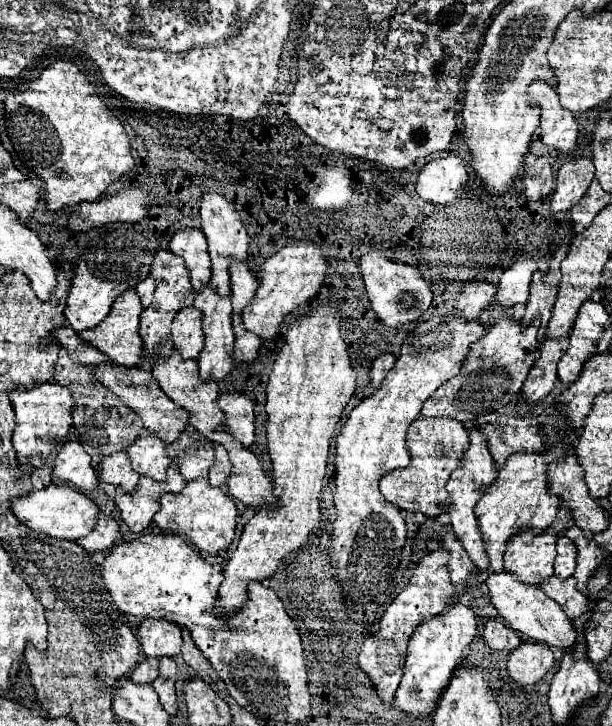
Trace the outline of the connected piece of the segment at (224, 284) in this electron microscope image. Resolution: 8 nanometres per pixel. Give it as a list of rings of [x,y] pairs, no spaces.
[[[206,193],[200,205],[202,215],[202,231],[208,241],[208,253],[212,257],[212,281],[210,285],[220,297],[226,297],[232,293],[230,289],[230,259],[234,261],[246,261],[248,259],[248,233],[234,211],[234,203],[230,203],[226,197],[220,197],[216,193]]]

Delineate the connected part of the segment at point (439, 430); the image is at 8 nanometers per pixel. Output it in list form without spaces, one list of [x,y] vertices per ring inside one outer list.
[[[418,417],[408,433],[406,445],[410,451],[410,467],[396,469],[380,479],[380,491],[388,503],[410,513],[424,513],[426,517],[438,517],[448,511],[446,481],[450,473],[462,463],[462,453],[468,449],[468,431],[456,419],[424,419]]]

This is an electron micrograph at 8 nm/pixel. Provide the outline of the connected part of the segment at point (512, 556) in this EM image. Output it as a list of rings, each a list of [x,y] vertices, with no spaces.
[[[524,531],[508,541],[504,553],[504,569],[512,573],[520,583],[538,587],[546,577],[554,575],[556,537],[548,533],[532,535]]]

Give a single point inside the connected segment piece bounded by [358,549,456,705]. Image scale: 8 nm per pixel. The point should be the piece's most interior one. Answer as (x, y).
(381, 656)

